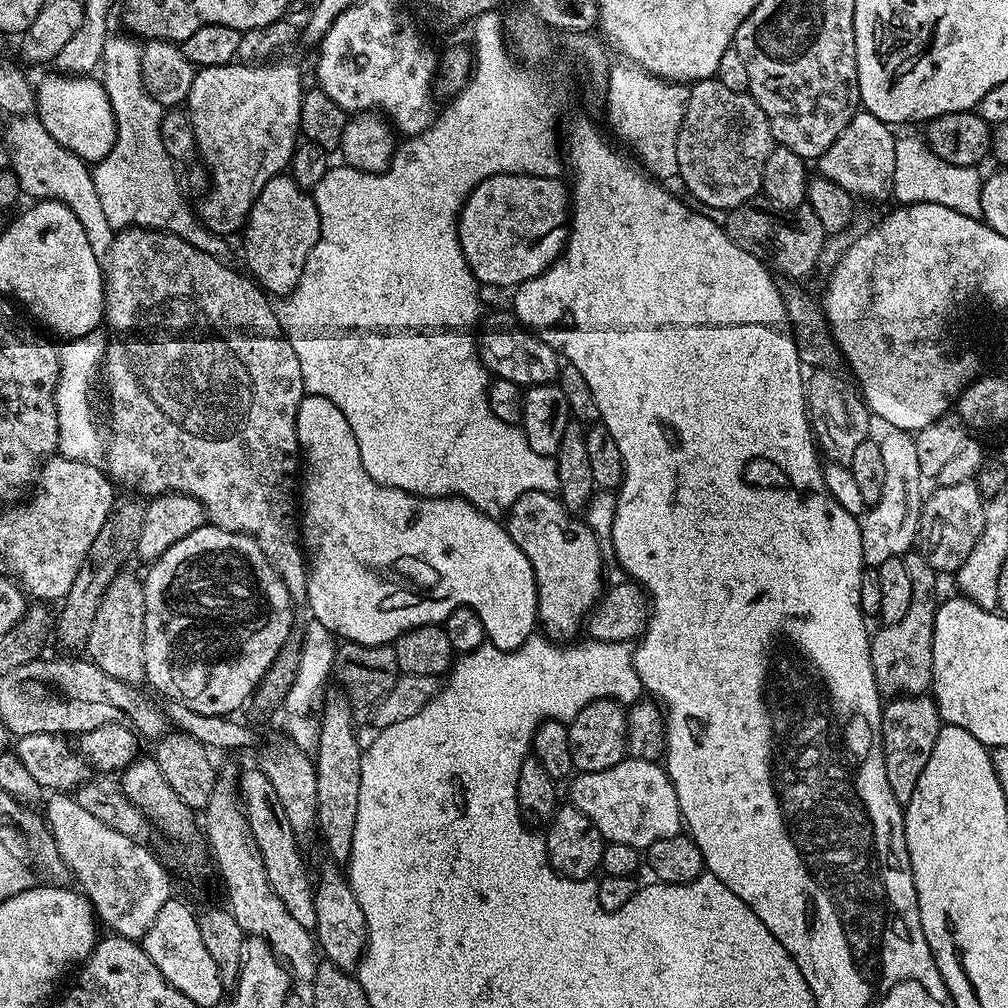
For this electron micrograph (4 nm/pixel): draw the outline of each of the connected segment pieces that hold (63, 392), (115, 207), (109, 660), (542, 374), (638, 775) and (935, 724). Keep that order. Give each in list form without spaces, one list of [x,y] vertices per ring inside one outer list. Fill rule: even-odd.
[[[97,330],[69,339],[59,345],[60,377],[56,383],[56,409],[58,410],[58,452],[74,462],[99,465],[106,456],[106,436],[96,425],[96,412],[92,409],[92,383],[97,383],[101,371],[107,335]]]
[[[131,34],[109,35],[102,50],[100,68],[102,83],[113,107],[117,138],[110,154],[91,169],[94,190],[98,190],[102,210],[113,230],[126,228],[155,228],[169,232],[210,254],[227,261],[232,248],[229,241],[212,232],[201,222],[183,192],[180,191],[172,169],[172,159],[162,146],[162,118],[166,108],[149,92],[143,82],[141,41]]]
[[[124,570],[110,582],[97,608],[86,647],[87,659],[110,674],[110,678],[133,686],[143,685],[145,622],[146,598],[141,577]]]
[[[505,310],[505,312],[492,312],[489,316],[487,313],[483,317],[476,336],[476,351],[480,353],[480,361],[489,373],[495,374],[499,379],[514,382],[525,390],[534,386],[553,383],[559,377],[562,367],[560,353],[554,351],[546,342],[542,342],[542,338],[538,338],[535,332],[523,327],[515,315],[508,310]]]
[[[625,758],[618,766],[610,766],[610,770],[573,775],[570,783],[567,799],[598,826],[605,841],[646,850],[662,838],[681,835],[678,794],[667,771],[657,761]]]
[[[931,695],[898,696],[883,705],[880,737],[886,762],[886,778],[890,782],[894,798],[902,806],[908,804],[910,798],[914,798],[918,777],[926,767],[926,762],[930,762],[930,754],[934,754],[934,742],[938,742],[941,727],[939,708]]]

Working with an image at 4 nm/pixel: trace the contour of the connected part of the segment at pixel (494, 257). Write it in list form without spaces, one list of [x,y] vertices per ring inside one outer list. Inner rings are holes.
[[[498,174],[486,178],[468,195],[460,211],[460,221],[456,225],[462,254],[477,284],[512,290],[542,274],[556,261],[557,256],[564,251],[570,223],[570,188],[562,181],[555,176]]]

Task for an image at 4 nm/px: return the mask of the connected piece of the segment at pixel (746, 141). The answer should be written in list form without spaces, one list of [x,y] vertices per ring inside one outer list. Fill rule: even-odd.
[[[715,78],[699,80],[691,85],[687,100],[687,109],[683,114],[682,126],[679,128],[677,141],[678,178],[687,190],[702,204],[705,209],[729,212],[742,204],[753,201],[756,194],[763,189],[762,174],[766,158],[774,147],[772,131],[765,112],[749,93],[732,91]],[[732,112],[732,120],[724,116]]]

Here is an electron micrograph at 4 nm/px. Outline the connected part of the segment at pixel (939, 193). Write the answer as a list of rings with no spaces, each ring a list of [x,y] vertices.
[[[901,135],[897,139],[891,195],[897,196],[900,204],[950,206],[950,210],[958,210],[958,214],[982,217],[981,173],[976,173],[975,167],[963,168],[942,162],[942,158],[928,149],[927,143],[919,135],[916,136]]]

